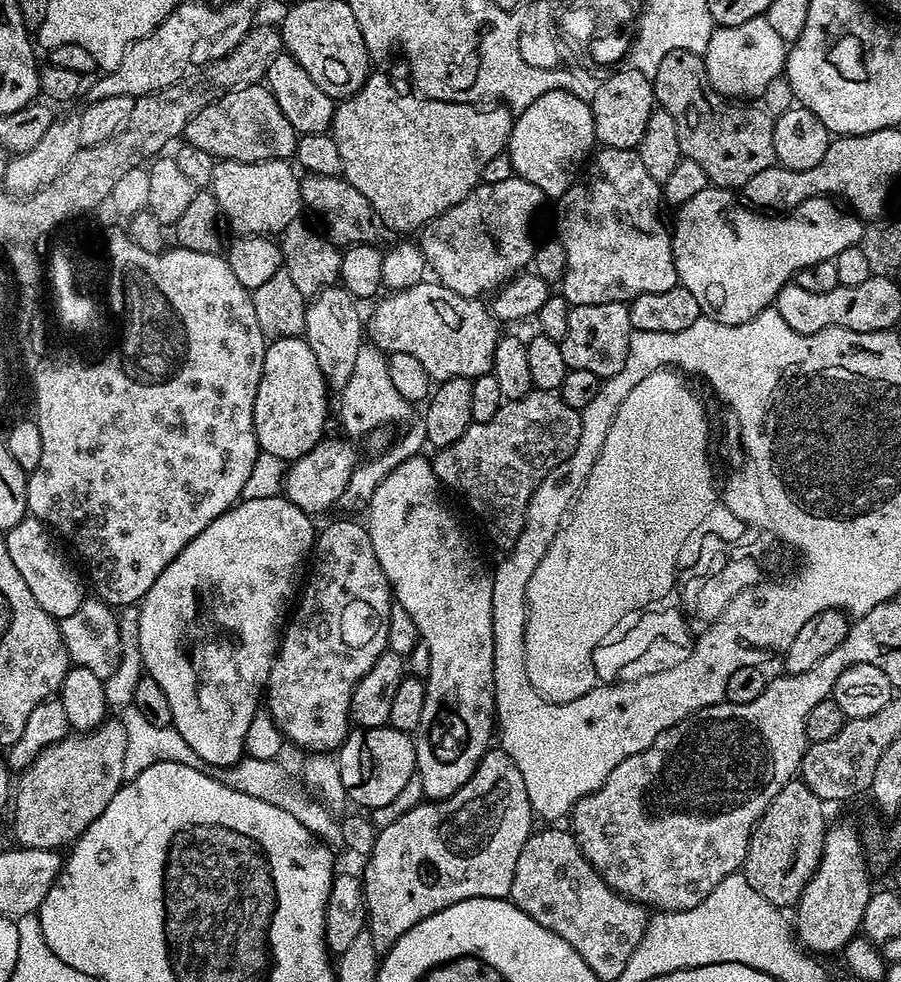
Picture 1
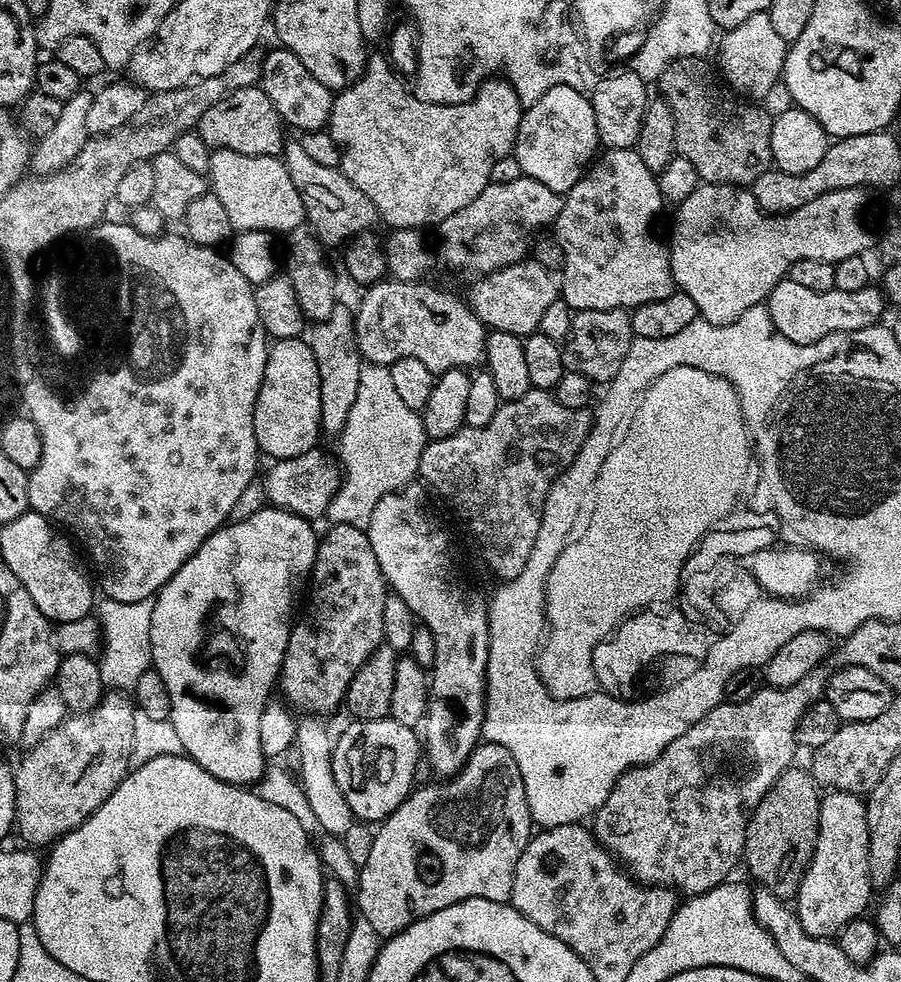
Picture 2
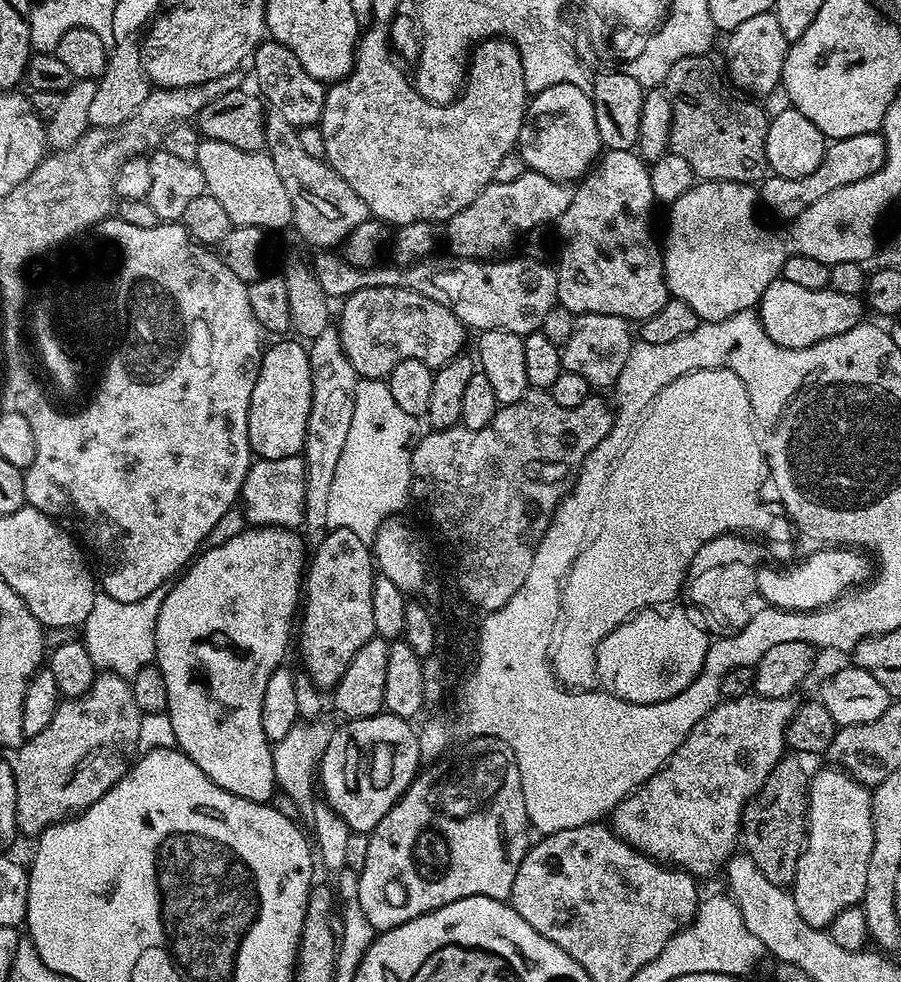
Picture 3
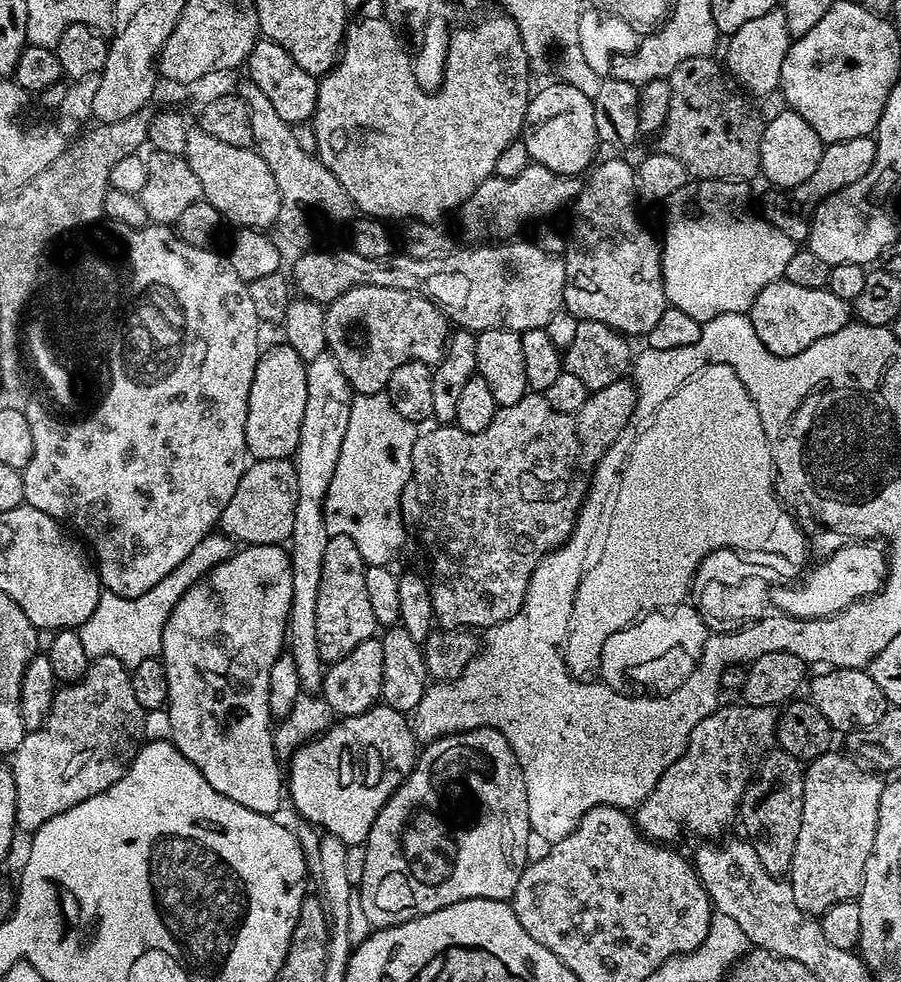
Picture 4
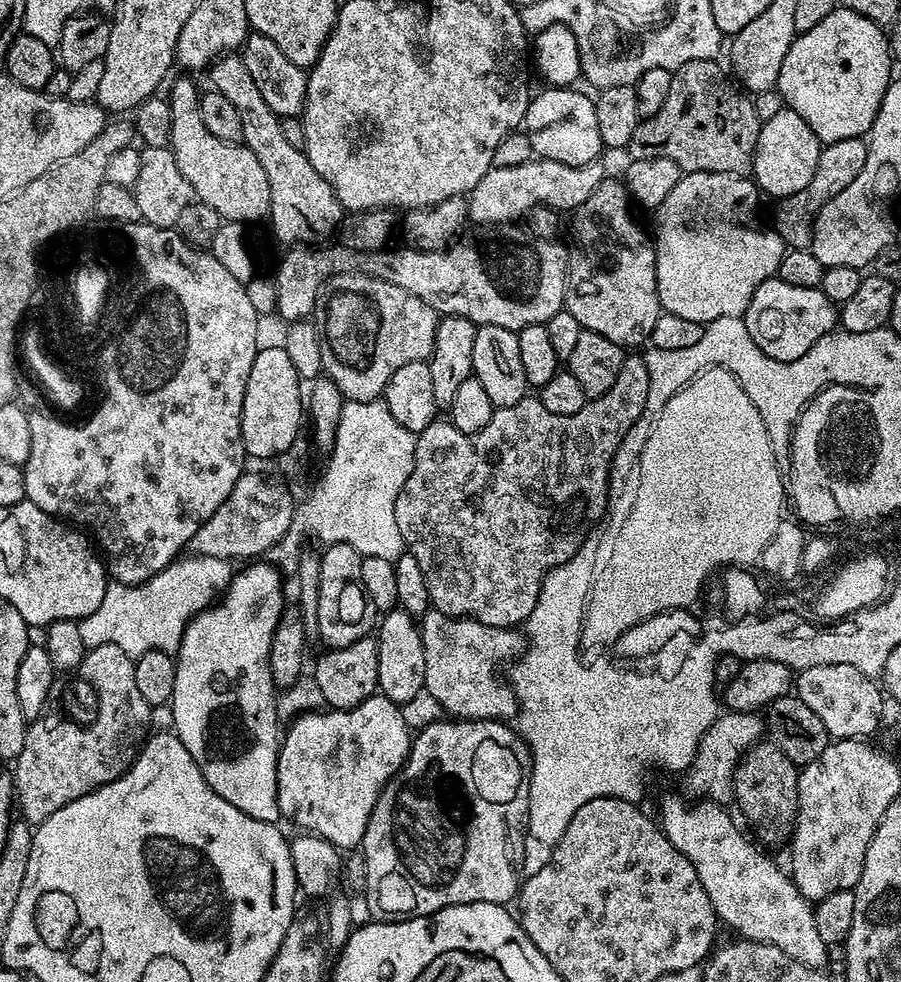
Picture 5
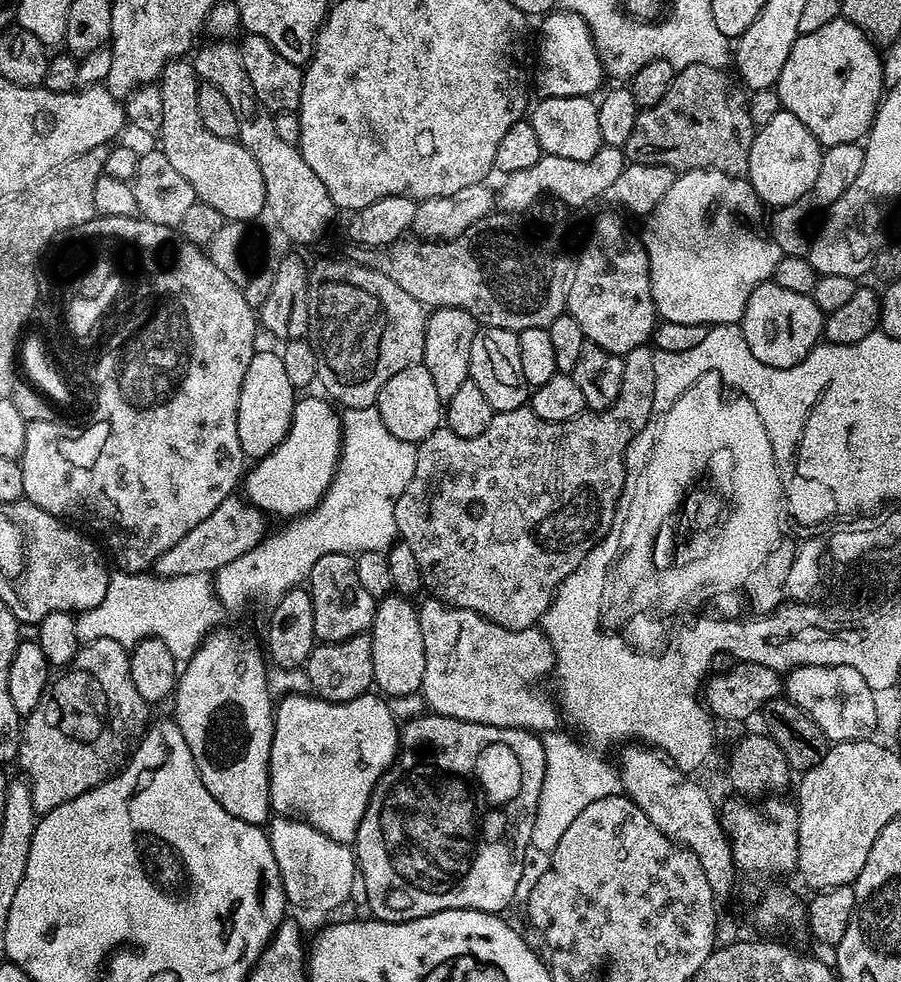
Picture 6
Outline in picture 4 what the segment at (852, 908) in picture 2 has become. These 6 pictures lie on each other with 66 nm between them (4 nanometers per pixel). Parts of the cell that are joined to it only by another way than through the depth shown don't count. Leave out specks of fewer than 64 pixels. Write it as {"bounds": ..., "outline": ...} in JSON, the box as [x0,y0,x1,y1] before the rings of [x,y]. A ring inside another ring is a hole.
{"bounds":[790,751,885,914],"outline":[[[836,751],[822,754],[804,769],[802,830],[798,830],[798,846],[794,846],[790,883],[794,902],[809,914],[830,910],[834,902],[859,897],[866,858],[874,850],[878,798],[882,798],[885,786],[875,771]]]}

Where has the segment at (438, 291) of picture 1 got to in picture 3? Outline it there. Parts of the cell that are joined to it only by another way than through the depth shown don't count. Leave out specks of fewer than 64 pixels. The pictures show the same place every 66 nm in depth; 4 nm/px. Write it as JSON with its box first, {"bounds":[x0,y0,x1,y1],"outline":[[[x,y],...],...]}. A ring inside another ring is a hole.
{"bounds":[338,286,466,380],"outline":[[[378,286],[358,290],[343,301],[338,331],[342,350],[354,366],[357,377],[366,380],[383,380],[398,362],[417,360],[438,369],[464,348],[466,325],[452,313],[443,300],[425,296],[409,288]]]}

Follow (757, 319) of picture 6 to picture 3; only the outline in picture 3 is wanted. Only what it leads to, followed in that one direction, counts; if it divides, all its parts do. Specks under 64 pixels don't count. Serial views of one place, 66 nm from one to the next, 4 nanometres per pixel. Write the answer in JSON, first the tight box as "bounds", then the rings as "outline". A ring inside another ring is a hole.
{"bounds":[758,278,865,348],"outline":[[[783,278],[766,286],[758,305],[758,315],[770,342],[779,348],[809,348],[826,338],[846,334],[865,319],[865,305],[861,297],[838,294],[831,287],[822,290],[806,290]]]}

